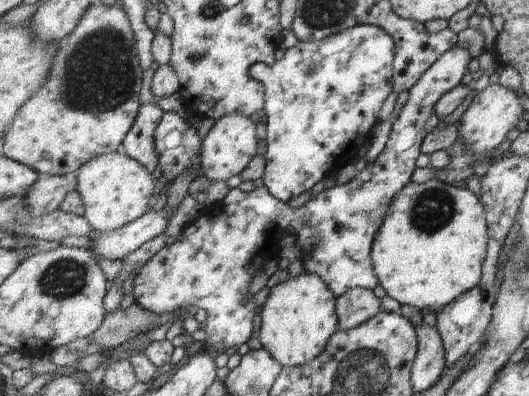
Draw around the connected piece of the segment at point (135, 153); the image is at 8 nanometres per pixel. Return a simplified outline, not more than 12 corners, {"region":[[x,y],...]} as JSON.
{"region":[[143,104],[123,142],[150,172],[159,168],[155,137],[164,113]]}

